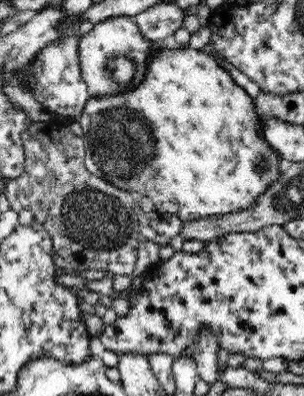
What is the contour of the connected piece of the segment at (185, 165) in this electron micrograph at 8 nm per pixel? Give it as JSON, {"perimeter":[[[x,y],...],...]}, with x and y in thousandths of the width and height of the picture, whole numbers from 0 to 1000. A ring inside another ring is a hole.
{"perimeter":[[[622,116],[595,124],[526,119],[497,131],[480,182],[461,212],[431,222],[401,222],[395,235],[309,247],[293,245],[280,273],[270,275],[270,288],[247,298],[270,321],[273,348],[289,356],[309,412],[336,429],[355,462],[398,480],[428,487],[454,485],[503,503],[513,530],[572,540],[605,563],[691,545],[717,545],[717,540],[763,540],[763,535],[816,530],[855,490],[868,490],[901,460],[914,460],[914,449],[928,444],[928,432],[941,422],[941,412],[921,402],[914,384],[882,371],[882,361],[865,343],[862,313],[852,313],[859,295],[836,275],[829,250],[796,220],[770,210],[750,174],[734,174],[711,154],[711,141],[632,124]]]}

